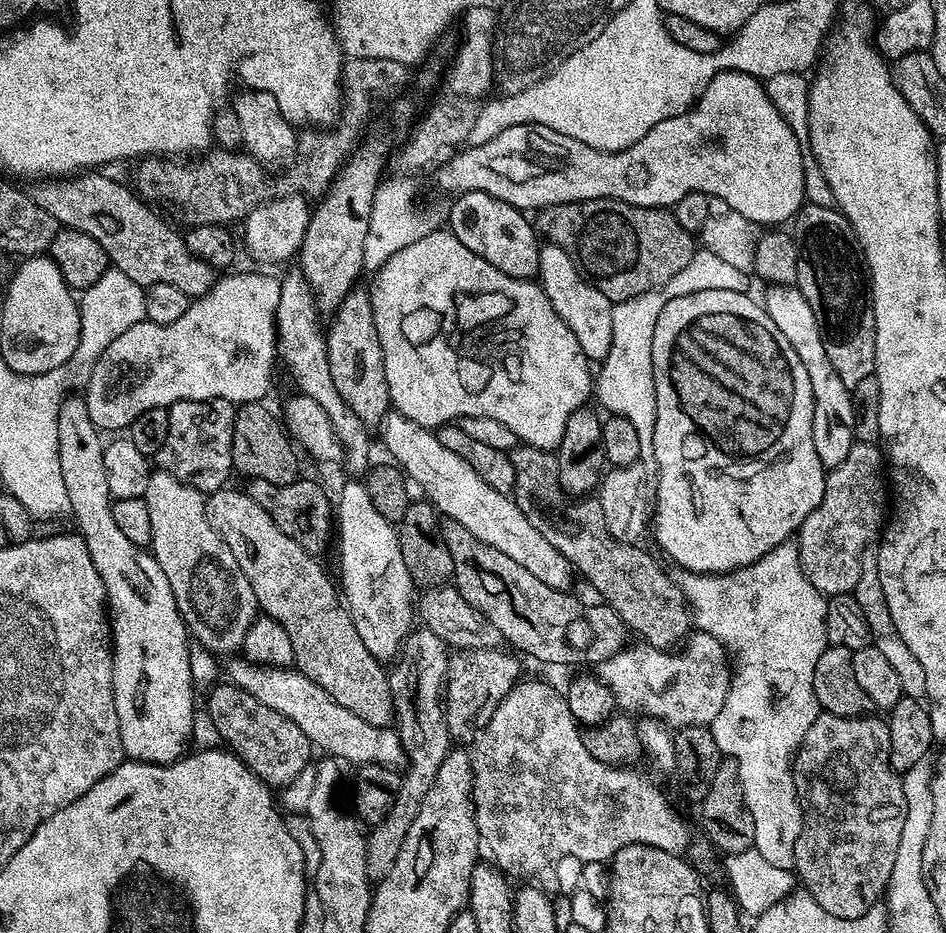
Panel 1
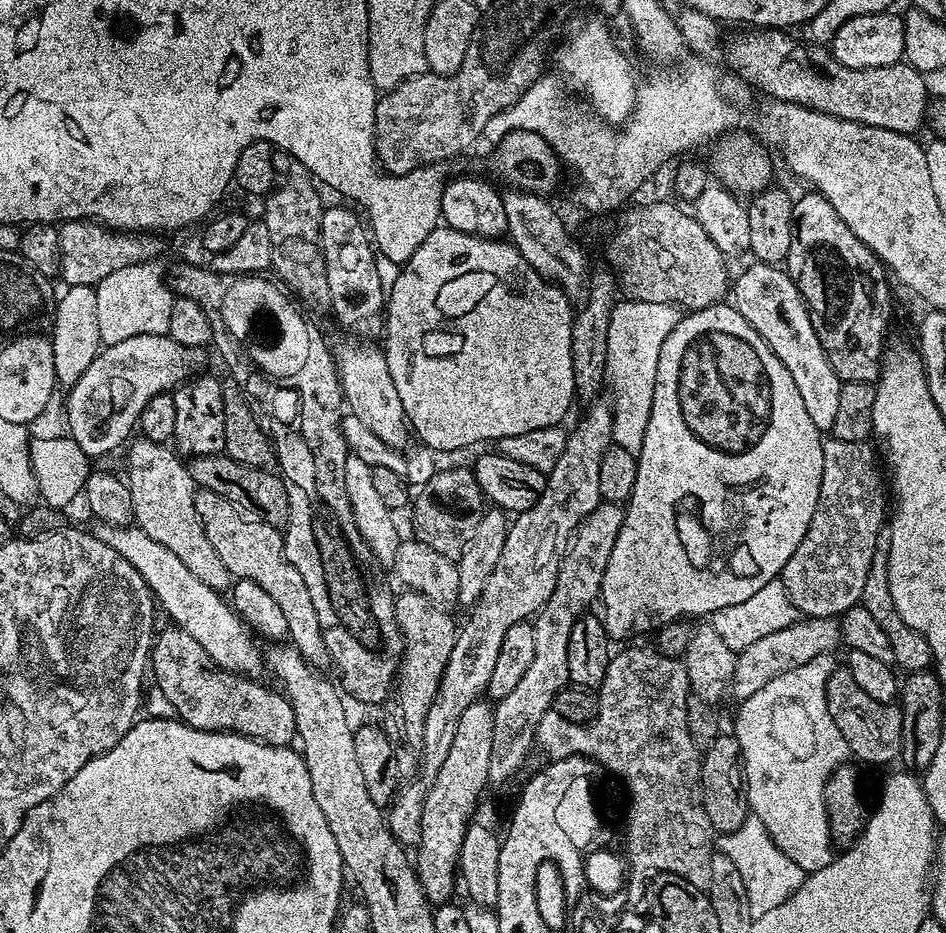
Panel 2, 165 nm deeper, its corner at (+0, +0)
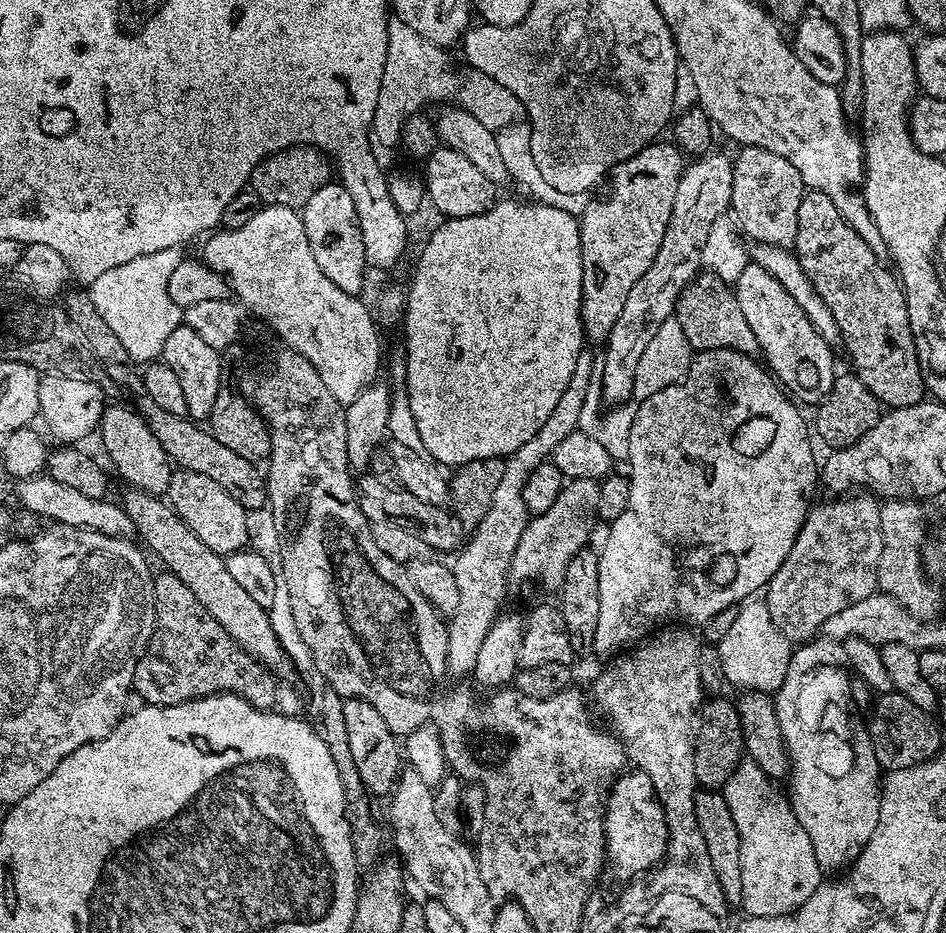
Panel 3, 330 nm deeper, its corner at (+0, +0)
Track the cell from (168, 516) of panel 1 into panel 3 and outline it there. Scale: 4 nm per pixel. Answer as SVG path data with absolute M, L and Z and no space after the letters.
M116 404L105 407L100 420L98 437L104 443L104 452L108 455L107 463L116 467L116 472L135 491L145 494L164 494L170 486L174 464L164 453L157 438L147 428L143 418L131 407Z

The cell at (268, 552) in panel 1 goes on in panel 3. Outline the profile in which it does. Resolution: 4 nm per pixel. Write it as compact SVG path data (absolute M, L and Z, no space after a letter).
M173 471L166 500L178 514L178 518L186 522L186 526L190 526L190 530L198 534L198 538L202 538L202 542L206 542L206 546L210 546L210 550L214 550L218 555L227 557L232 552L249 547L249 513L213 479L206 478L203 474Z

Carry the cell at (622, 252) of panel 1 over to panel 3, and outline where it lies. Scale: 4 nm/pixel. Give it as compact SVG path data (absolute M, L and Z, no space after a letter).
M700 274L691 283L688 283L676 302L674 317L681 324L682 330L685 331L685 336L689 340L689 346L693 350L704 351L707 348L735 346L749 354L757 351L756 339L746 322L746 314L742 314L742 306L738 306L735 291L716 275Z

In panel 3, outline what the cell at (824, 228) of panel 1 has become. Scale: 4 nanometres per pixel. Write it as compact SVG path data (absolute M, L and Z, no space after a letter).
M815 190L805 191L802 198L802 206L798 206L798 238L796 239L796 247L794 249L795 259L798 261L799 271L808 275L808 280L812 283L814 291L820 295L822 303L828 307L828 312L832 315L832 320L836 323L836 328L840 331L840 340L844 343L844 348L848 351L848 360L852 363L851 371L859 378L864 385L869 388L881 405L887 406L889 409L914 406L916 403L923 401L926 396L926 389L923 380L922 370L919 366L918 354L915 352L915 335L911 332L910 317L907 314L907 302L904 297L904 290L900 287L900 281L894 275L891 267L884 268L884 264L879 260L877 249L871 248L861 236L846 222L846 218L842 218L842 214L838 210L838 206L834 206L834 202L830 202L830 198L826 194Z

